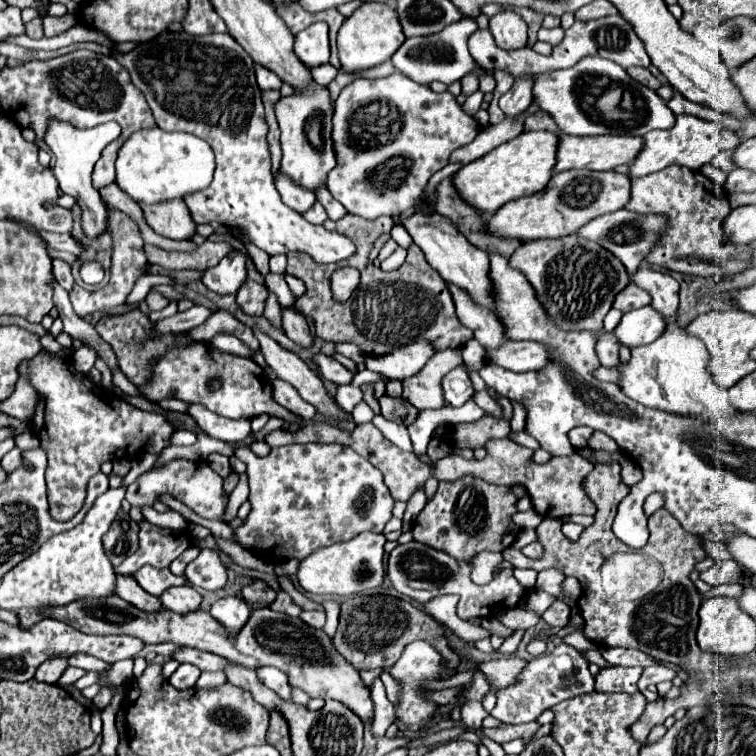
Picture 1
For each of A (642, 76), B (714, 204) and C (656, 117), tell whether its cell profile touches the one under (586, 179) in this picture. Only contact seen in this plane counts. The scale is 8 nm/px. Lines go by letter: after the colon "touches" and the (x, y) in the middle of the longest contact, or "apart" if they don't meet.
A: apart
B: touches (630, 192)
C: apart

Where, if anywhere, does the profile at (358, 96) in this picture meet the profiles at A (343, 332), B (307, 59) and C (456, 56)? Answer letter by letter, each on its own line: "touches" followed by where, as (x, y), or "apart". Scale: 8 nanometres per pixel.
A: touches (369, 219)
B: apart
C: touches (411, 79)

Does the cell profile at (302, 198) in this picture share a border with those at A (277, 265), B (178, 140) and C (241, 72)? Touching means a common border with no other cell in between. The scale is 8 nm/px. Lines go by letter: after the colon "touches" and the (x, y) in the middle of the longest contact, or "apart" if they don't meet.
A: apart
B: apart
C: touches (283, 200)

